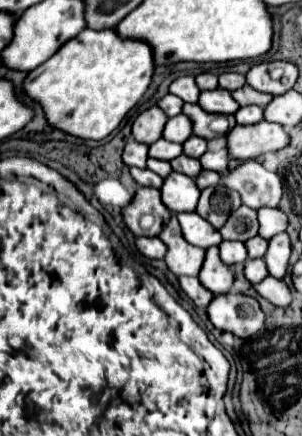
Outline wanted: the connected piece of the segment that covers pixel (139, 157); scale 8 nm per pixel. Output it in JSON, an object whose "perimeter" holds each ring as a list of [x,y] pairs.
{"perimeter":[[[129,141],[129,143],[125,145],[125,151],[123,151],[123,161],[125,161],[125,165],[145,169],[145,167],[147,167],[147,159],[149,159],[147,151],[149,151],[147,145],[137,143],[137,141]]]}

